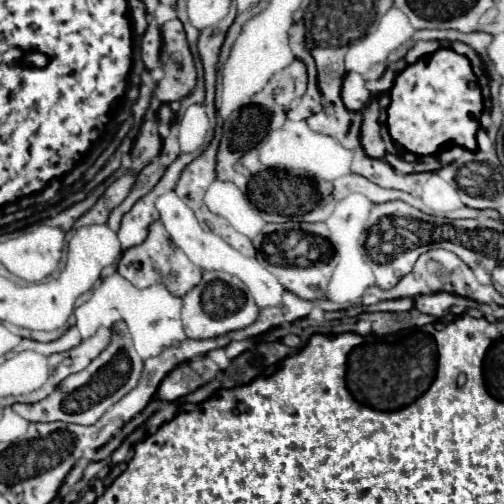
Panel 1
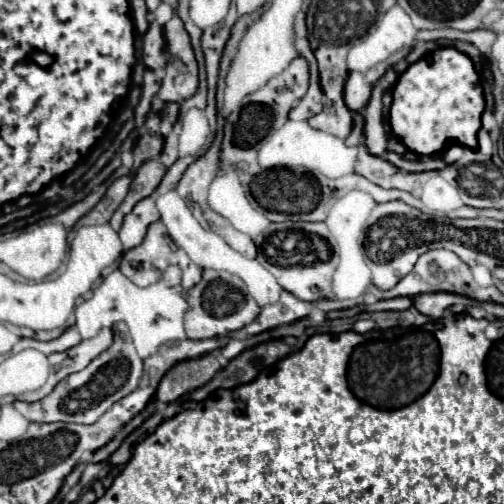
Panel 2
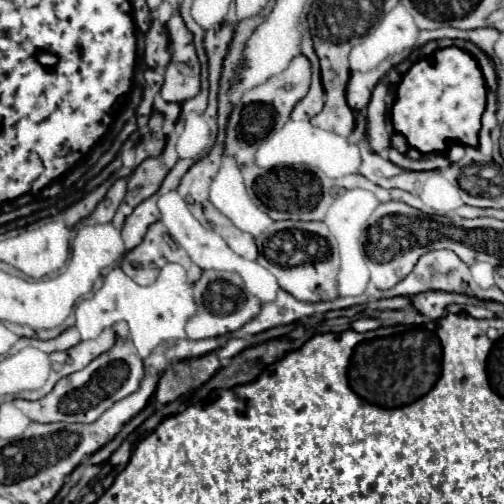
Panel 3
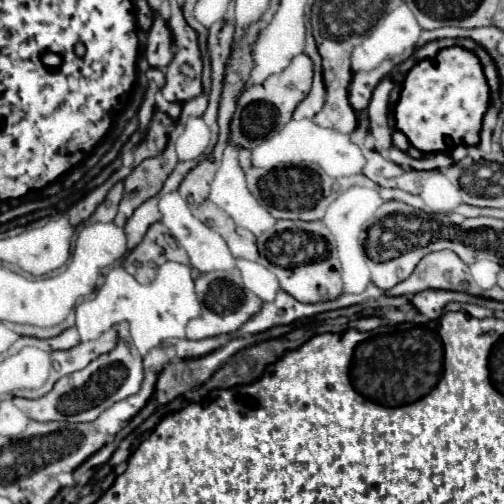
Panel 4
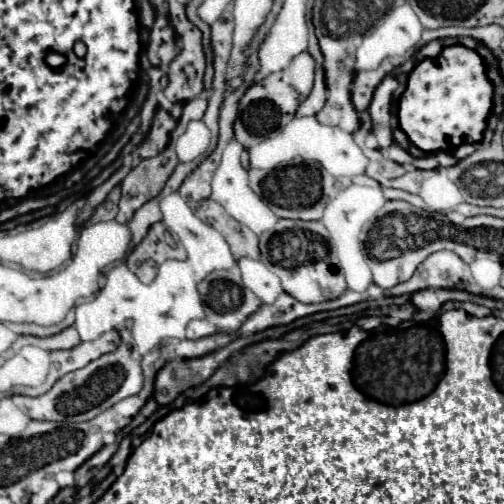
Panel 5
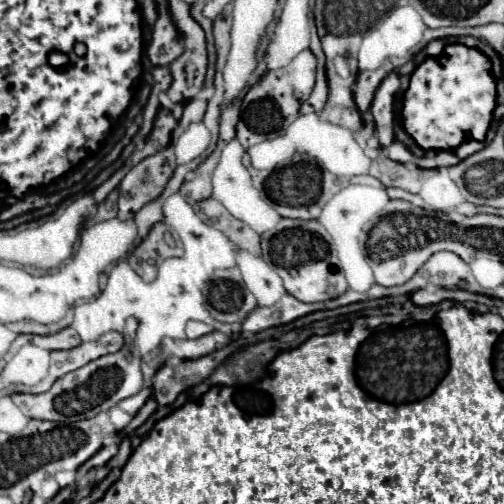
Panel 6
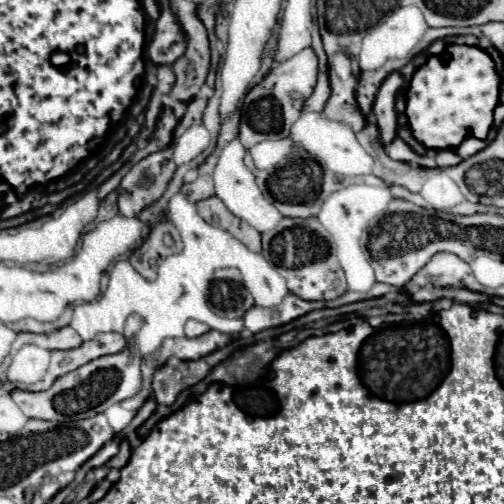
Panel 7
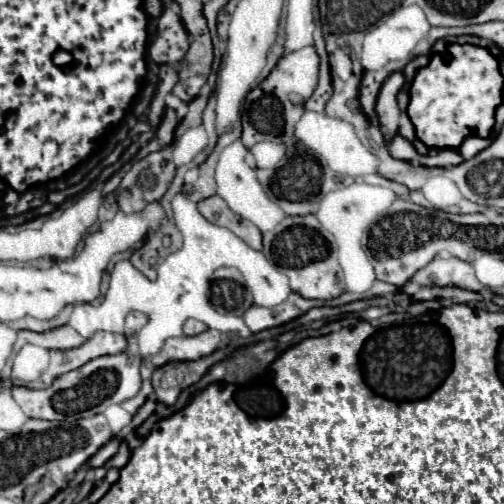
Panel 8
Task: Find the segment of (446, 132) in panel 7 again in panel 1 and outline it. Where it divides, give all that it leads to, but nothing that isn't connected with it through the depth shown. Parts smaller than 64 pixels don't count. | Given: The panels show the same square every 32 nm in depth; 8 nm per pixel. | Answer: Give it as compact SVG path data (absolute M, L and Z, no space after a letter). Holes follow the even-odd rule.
M438 48L434 54L406 66L406 70L396 76L390 98L388 132L392 140L402 144L408 152L430 156L450 146L476 150L476 132L480 128L484 100L466 56L452 48Z

